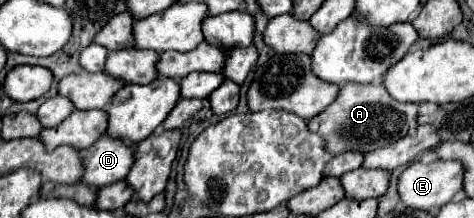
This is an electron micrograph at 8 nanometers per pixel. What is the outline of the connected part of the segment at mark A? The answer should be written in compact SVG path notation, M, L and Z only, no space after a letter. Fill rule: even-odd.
M346 83L340 89L338 99L320 115L310 121L310 131L320 133L326 139L326 149L330 155L338 155L348 151L348 137L350 137L350 151L370 153L378 147L386 147L388 143L404 137L414 125L418 117L418 103L398 103L390 99L386 87L382 83Z

